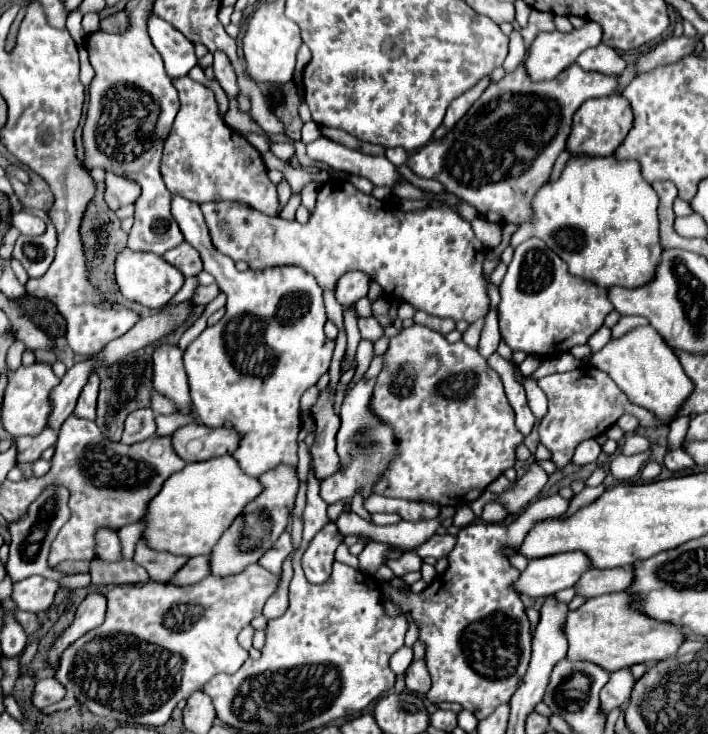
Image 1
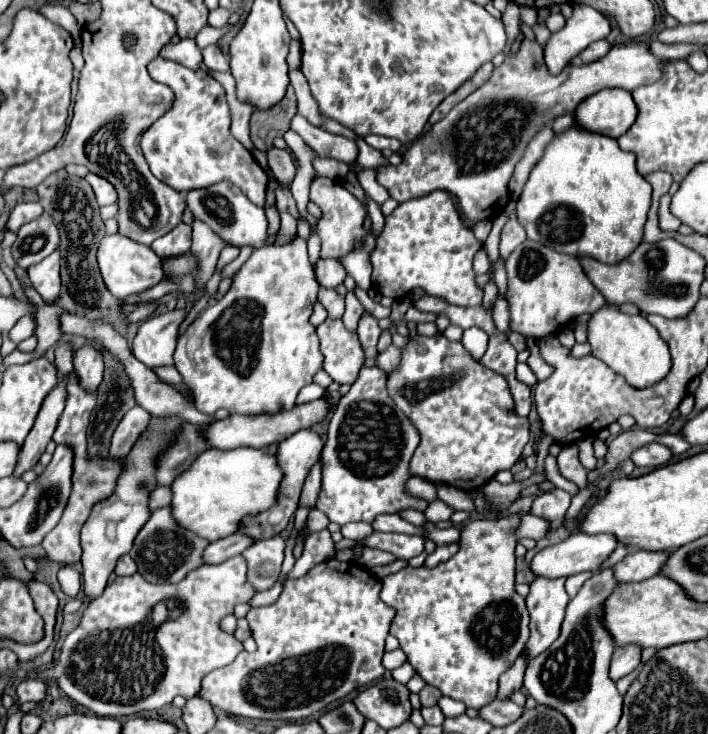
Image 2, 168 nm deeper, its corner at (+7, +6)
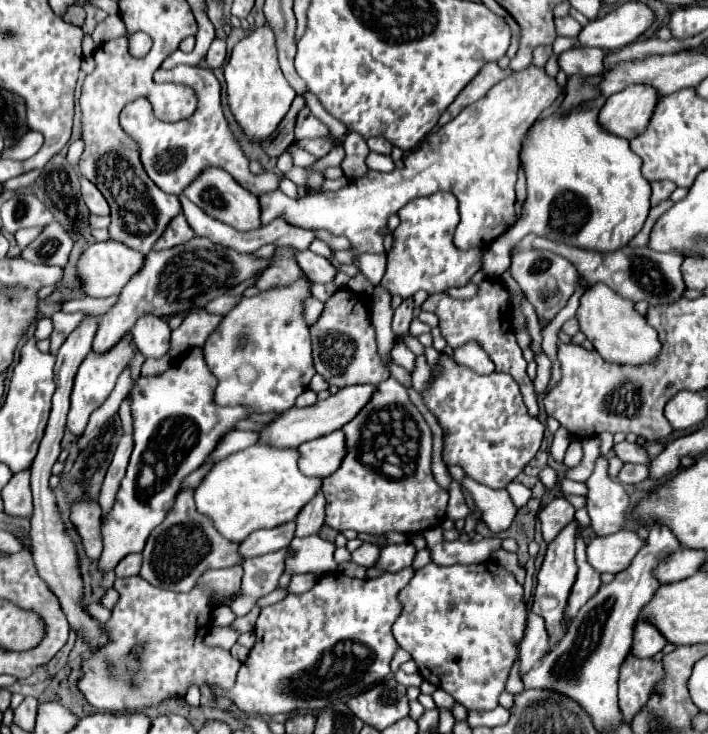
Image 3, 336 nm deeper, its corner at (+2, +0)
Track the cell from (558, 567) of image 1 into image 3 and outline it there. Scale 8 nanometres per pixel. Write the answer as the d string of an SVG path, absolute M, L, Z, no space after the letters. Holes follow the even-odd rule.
M620 530L608 536L596 536L588 548L588 564L596 568L596 572L612 572L618 574L624 570L636 552L644 546L634 530Z

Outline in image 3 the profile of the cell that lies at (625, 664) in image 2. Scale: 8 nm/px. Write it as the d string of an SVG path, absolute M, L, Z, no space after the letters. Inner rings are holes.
M640 622L638 628L634 630L634 642L632 642L630 654L638 658L648 658L660 652L664 646L666 646L664 636L652 624Z

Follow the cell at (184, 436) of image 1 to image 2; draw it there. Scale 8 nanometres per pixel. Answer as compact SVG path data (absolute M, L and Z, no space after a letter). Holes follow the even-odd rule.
M319 398L307 404L297 404L291 410L281 410L277 414L255 414L255 416L241 416L231 414L225 420L215 420L205 428L205 436L209 436L209 446L219 450L233 450L239 446L251 446L251 448L267 448L271 444L279 444L281 440L289 438L301 428L311 428L313 424L319 424L329 414L331 404L327 398Z

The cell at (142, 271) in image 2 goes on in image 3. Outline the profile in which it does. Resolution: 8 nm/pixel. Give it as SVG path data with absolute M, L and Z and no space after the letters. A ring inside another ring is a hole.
M114 240L96 242L82 254L78 262L78 276L82 278L82 286L88 296L94 296L94 298L118 296L126 286L126 282L130 282L130 278L138 274L138 270L142 270L142 262L144 262L144 254L128 248L122 242L114 242Z

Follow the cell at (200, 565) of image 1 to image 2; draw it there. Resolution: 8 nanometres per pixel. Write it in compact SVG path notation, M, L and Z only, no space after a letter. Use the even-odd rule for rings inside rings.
M235 532L231 536L225 536L217 542L211 542L205 550L205 562L209 564L221 564L237 554L241 554L245 548L249 548L255 540L243 532Z

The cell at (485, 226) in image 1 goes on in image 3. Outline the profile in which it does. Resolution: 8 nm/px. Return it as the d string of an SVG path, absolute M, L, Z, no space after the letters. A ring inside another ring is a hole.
M574 108L568 116L552 114L532 126L522 144L520 160L526 168L528 196L520 220L496 242L492 242L482 256L482 272L488 278L498 278L511 264L510 248L526 234L538 234L554 242L576 246L594 252L614 252L624 248L644 226L650 210L650 182L642 176L642 158L638 158L624 138L604 132L598 124L598 110Z

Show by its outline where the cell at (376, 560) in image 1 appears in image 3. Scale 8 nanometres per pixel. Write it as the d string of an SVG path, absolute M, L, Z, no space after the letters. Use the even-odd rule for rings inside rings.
M402 542L402 544L390 544L382 548L378 568L384 568L386 572L400 572L402 568L412 566L416 556L416 548L412 542Z

